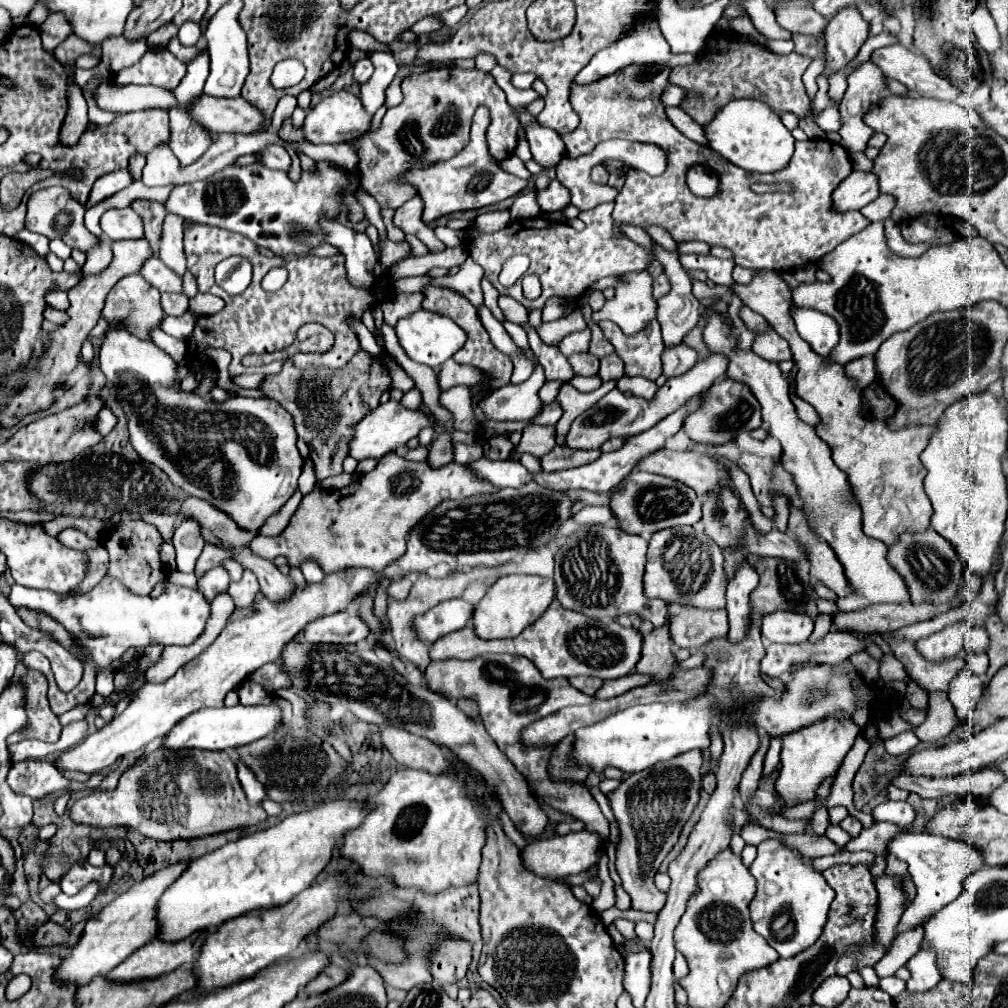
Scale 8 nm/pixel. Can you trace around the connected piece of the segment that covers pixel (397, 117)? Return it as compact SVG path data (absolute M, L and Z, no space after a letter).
M438 67L406 79L402 83L402 93L402 103L386 111L380 129L364 135L358 143L360 183L376 197L380 207L388 205L398 209L404 201L416 195L416 187L402 181L408 171L416 167L424 169L438 161L448 161L468 145L472 115L482 103L488 105L492 113L492 125L488 127L492 157L506 159L518 143L520 121L512 113L506 95L496 85L492 73L484 73L476 67Z

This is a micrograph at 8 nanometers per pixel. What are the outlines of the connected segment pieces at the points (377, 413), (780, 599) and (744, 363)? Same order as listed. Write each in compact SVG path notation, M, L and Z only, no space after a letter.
M390 399L388 403L380 403L374 411L370 411L366 417L362 417L356 423L356 427L352 429L354 435L352 435L350 443L348 443L348 449L350 449L348 455L352 455L356 461L362 461L362 459L368 459L368 457L380 459L388 451L394 451L400 445L404 445L408 439L416 437L418 431L422 427L426 427L426 425L430 425L428 417L424 417L418 411L408 411L400 403L396 403L396 401Z
M760 559L756 565L756 571L760 575L760 583L750 595L750 605L756 615L768 615L774 611L794 611L794 613L808 615L812 619L820 615L816 607L814 583L804 567L784 559Z
M710 315L704 329L704 341L712 349L712 353L726 353L730 357L730 365L726 371L728 377L748 385L760 401L764 427L768 435L776 437L782 445L782 467L794 475L794 481L800 487L800 497L806 503L808 517L816 515L820 537L828 541L838 561L844 565L844 575L852 585L852 593L836 601L838 609L858 611L874 603L910 603L910 593L900 573L892 565L888 565L888 547L862 533L862 511L852 499L846 473L836 467L830 457L830 447L820 437L816 437L814 427L798 417L796 407L788 397L788 383L778 365L764 361L752 351L734 351L736 335L728 325L724 325L724 319L720 315Z

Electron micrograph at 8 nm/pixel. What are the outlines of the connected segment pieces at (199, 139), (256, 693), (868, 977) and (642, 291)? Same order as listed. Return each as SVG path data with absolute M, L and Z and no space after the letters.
M182 109L170 111L170 149L180 161L180 167L192 165L212 143L212 137L202 125L196 125Z
M242 681L238 687L238 697L242 705L268 705L272 697L264 693L260 685L252 685L250 681Z
M863 967L859 970L860 975L862 975L865 986L868 987L878 987L879 977L877 976L874 967Z
M646 271L618 275L616 297L592 313L592 321L614 321L624 335L636 335L652 321L656 321L658 301L652 295L652 277Z

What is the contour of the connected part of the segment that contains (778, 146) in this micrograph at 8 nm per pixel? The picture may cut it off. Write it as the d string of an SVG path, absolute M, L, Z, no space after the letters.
M736 99L728 103L724 109L720 109L714 121L704 129L708 133L710 149L714 149L724 159L732 161L734 165L746 171L758 171L758 173L780 171L790 163L794 153L792 133L784 127L780 117L768 105L764 105L764 101Z

